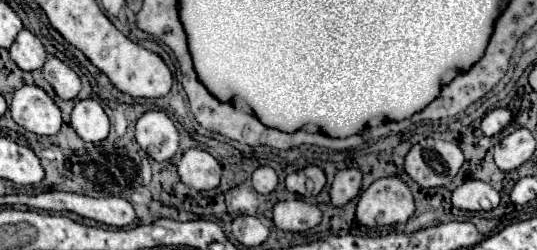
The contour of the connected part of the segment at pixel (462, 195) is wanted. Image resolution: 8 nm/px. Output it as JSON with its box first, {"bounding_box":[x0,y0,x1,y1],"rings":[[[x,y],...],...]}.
{"bounding_box":[452,181,500,211],"rings":[[[466,181],[452,193],[452,203],[464,211],[496,209],[500,205],[498,191],[484,181]]]}

